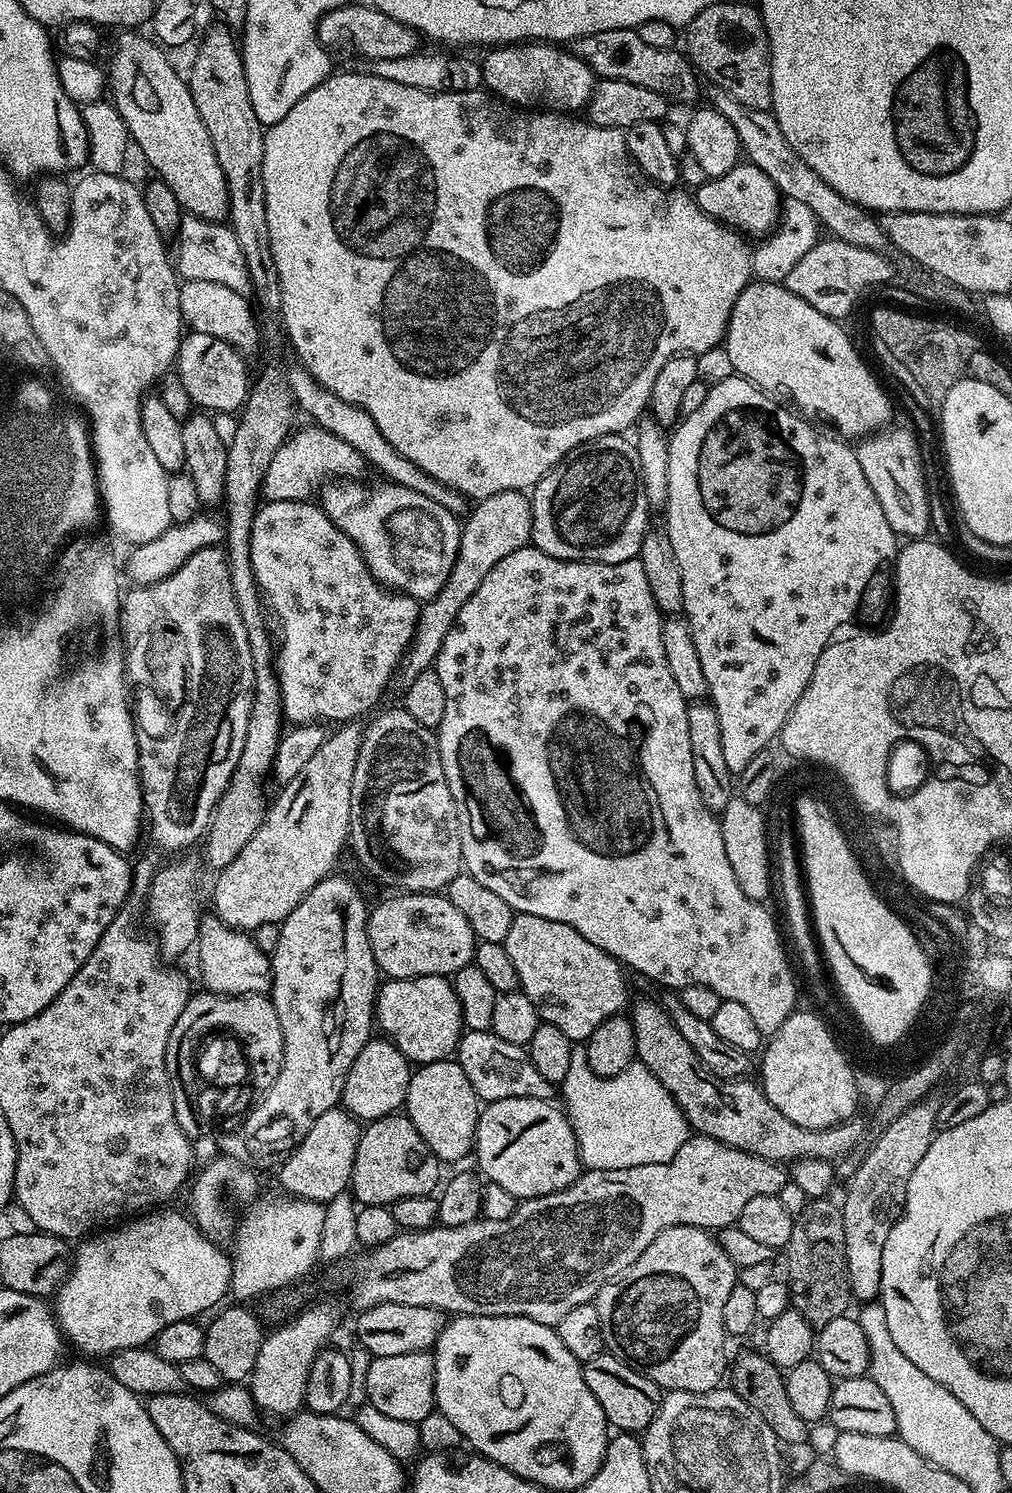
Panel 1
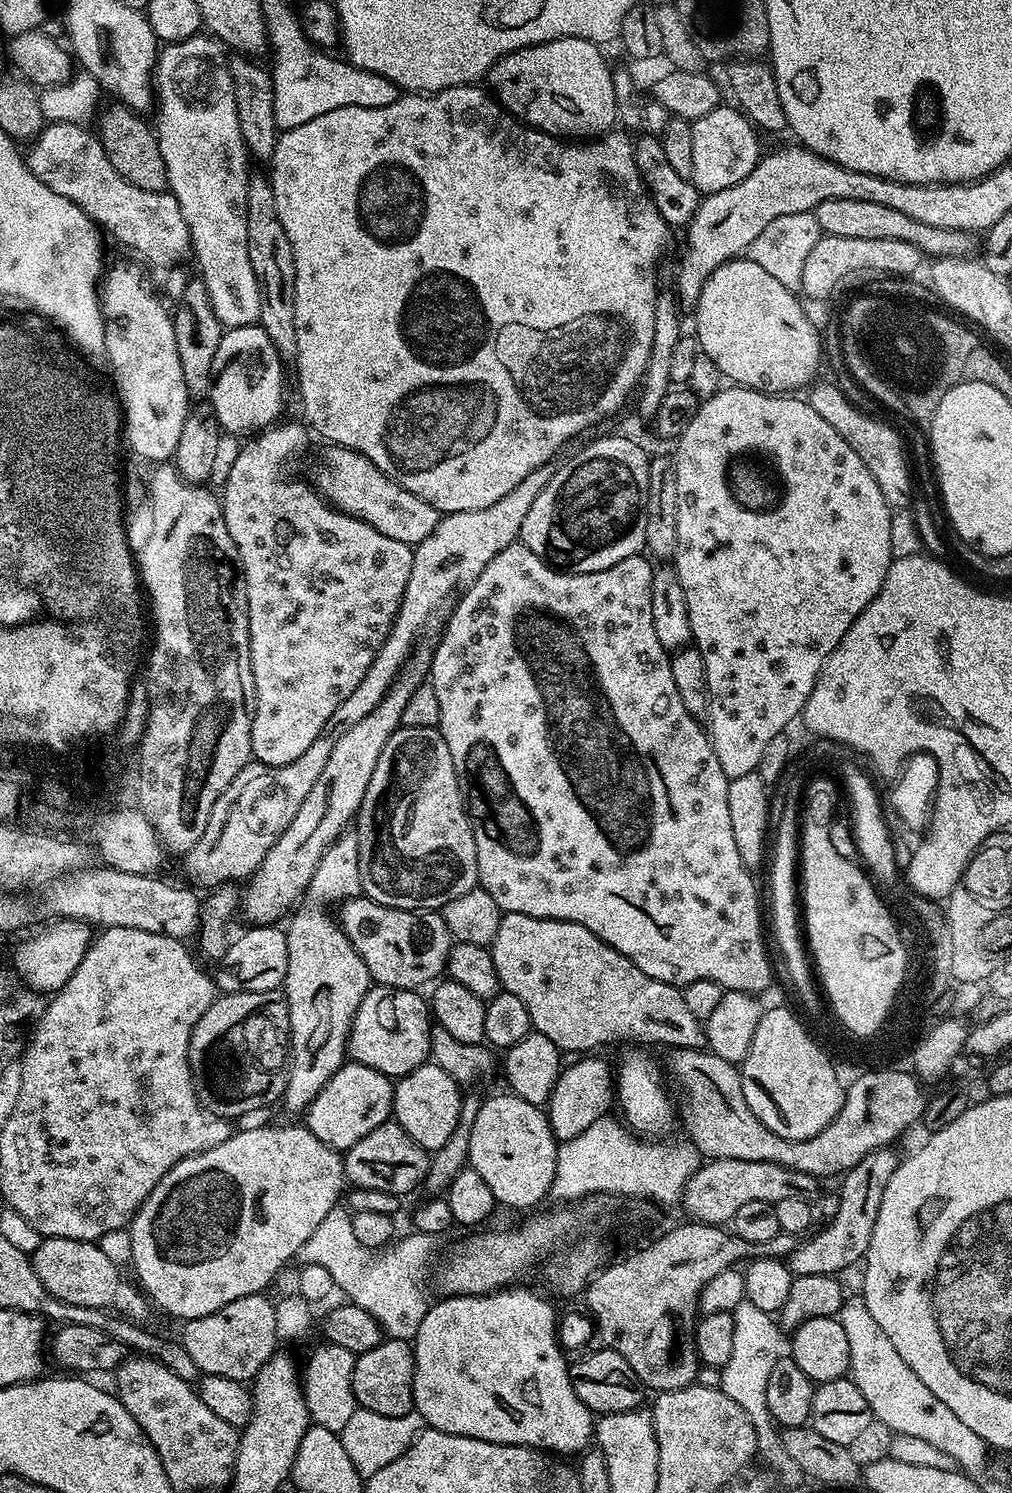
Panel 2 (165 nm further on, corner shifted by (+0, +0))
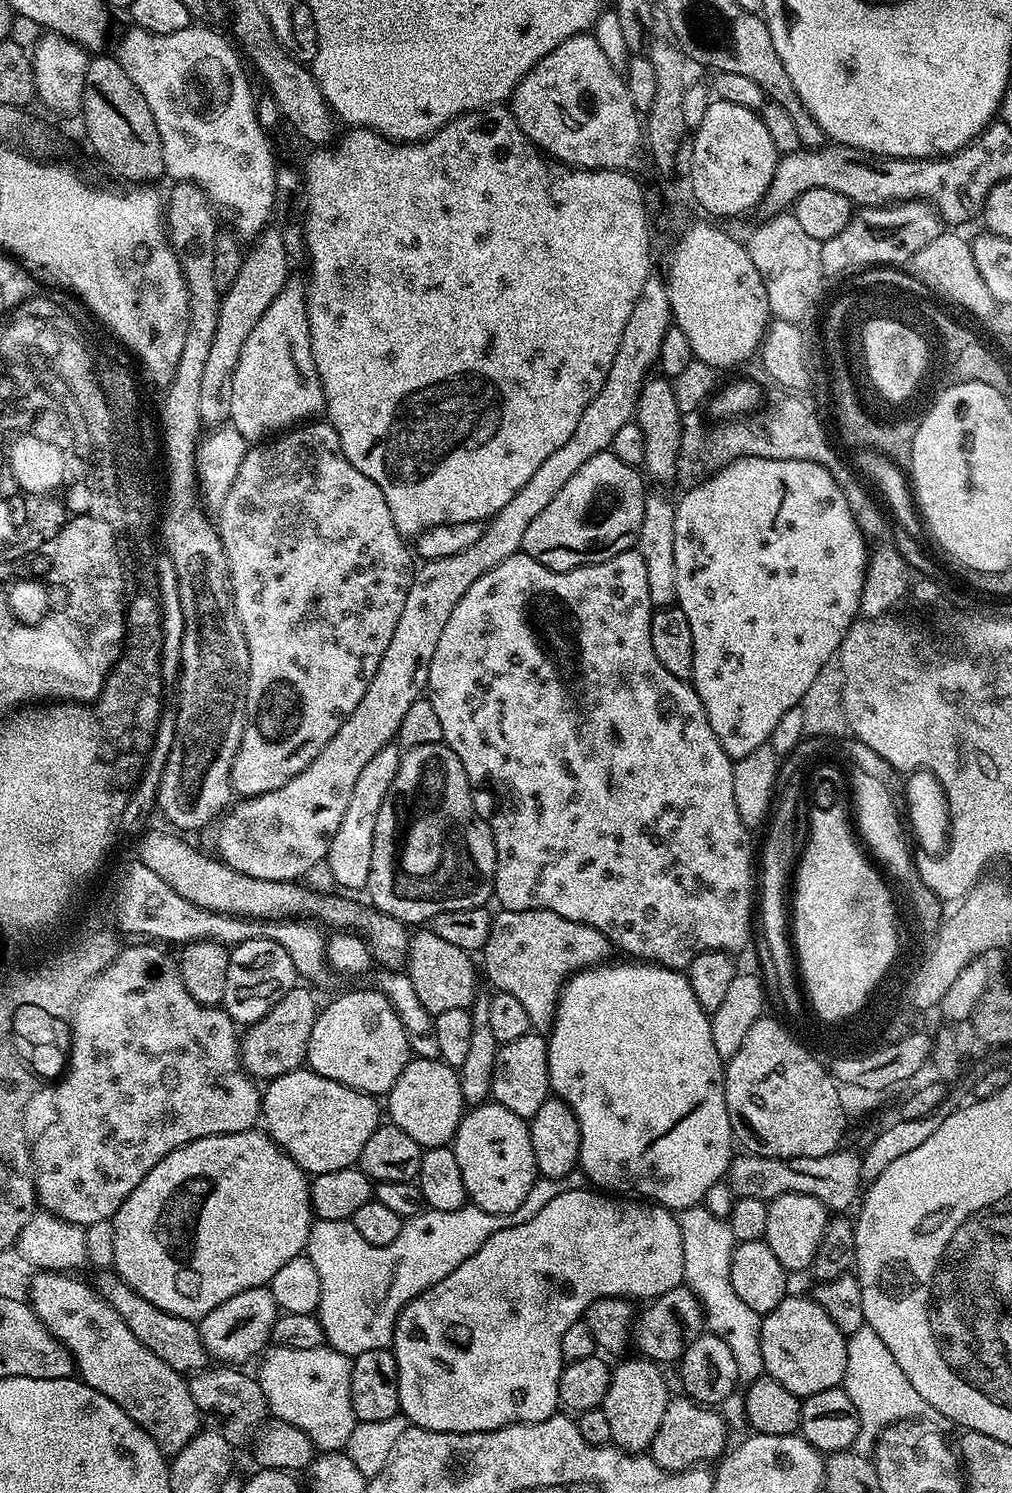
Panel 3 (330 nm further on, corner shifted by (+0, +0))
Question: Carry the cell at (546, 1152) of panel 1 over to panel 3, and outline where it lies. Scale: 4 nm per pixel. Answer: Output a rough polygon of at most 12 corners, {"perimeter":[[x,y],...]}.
{"perimeter":[[469,1107],[451,1150],[469,1201],[511,1217],[537,1182],[525,1117]]}

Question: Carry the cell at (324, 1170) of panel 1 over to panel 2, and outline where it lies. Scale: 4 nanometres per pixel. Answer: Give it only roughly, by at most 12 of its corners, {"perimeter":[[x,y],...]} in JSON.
{"perimeter":[[308,1127],[173,1166],[130,1225],[180,1322],[264,1287],[345,1188]]}

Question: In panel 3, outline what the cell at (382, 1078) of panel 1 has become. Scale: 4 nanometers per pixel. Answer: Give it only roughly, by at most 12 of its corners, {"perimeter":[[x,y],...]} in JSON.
{"perimeter":[[301,1066],[267,1081],[262,1124],[312,1176],[351,1168],[377,1097]]}

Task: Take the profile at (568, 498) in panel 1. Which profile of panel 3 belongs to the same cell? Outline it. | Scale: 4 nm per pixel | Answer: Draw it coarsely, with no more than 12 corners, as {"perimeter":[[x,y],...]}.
{"perimeter":[[610,450],[526,526],[555,572],[636,548],[646,480]]}

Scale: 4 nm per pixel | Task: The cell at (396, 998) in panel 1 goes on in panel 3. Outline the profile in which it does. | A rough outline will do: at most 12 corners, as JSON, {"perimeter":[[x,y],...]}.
{"perimeter":[[372,986],[323,1005],[307,1067],[369,1096],[409,1059]]}

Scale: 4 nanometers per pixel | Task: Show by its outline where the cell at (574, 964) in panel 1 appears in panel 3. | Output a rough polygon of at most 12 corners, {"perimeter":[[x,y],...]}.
{"perimeter":[[550,910],[497,911],[482,953],[496,992],[548,1030],[601,932]]}

